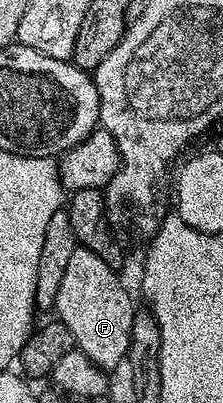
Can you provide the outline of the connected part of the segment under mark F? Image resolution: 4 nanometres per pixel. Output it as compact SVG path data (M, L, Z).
M75 245L64 267L64 280L60 280L60 292L56 292L53 308L57 321L62 322L68 332L72 332L75 347L106 372L127 361L136 311L125 284L118 277L119 271L110 268L94 251Z

